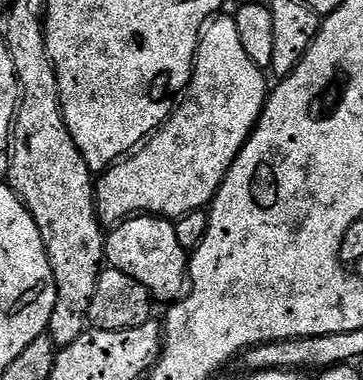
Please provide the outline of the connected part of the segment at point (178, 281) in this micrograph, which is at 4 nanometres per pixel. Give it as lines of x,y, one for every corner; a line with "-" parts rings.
137,214
115,225
107,233
104,258
107,267
122,270
122,274
130,274
134,282
142,282
153,301
175,302
185,291
190,256
182,246
178,246
176,225
171,219

